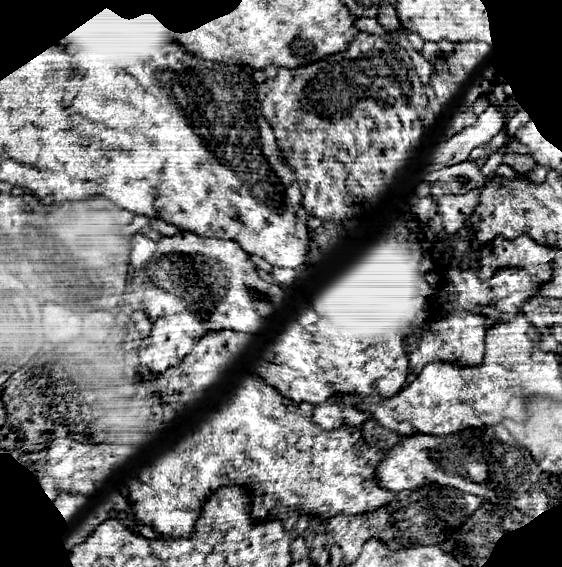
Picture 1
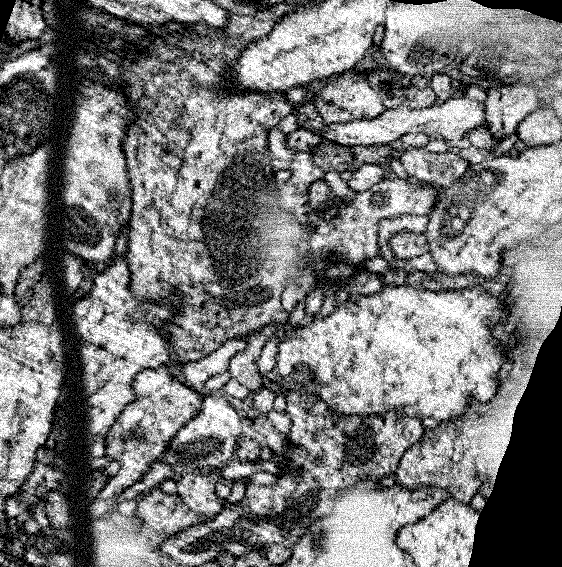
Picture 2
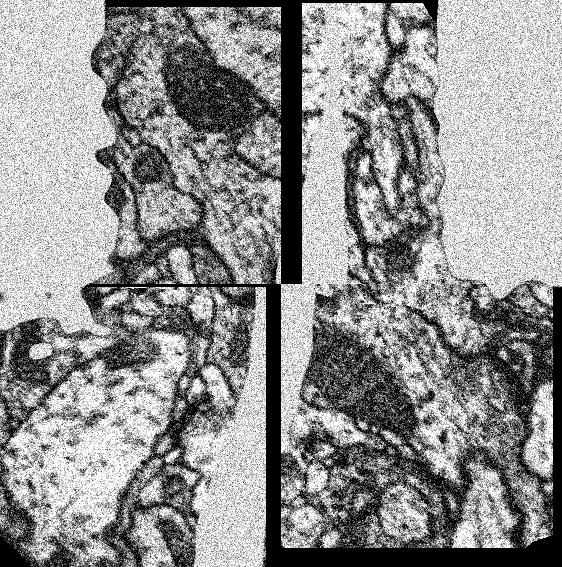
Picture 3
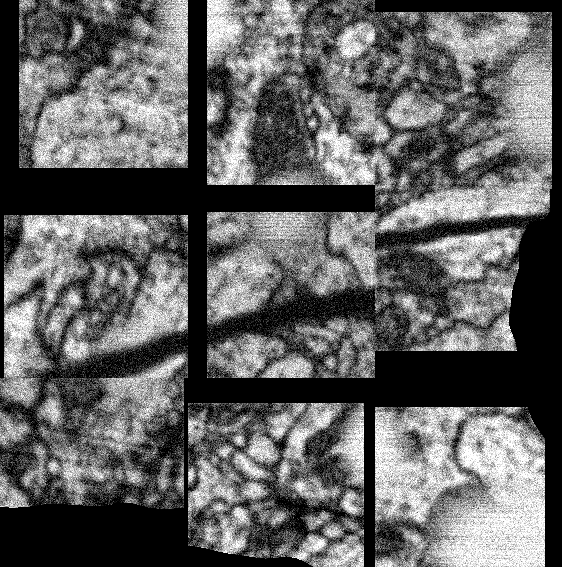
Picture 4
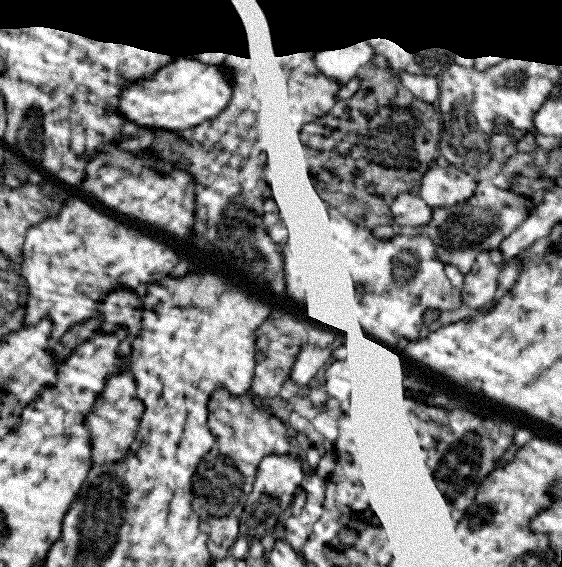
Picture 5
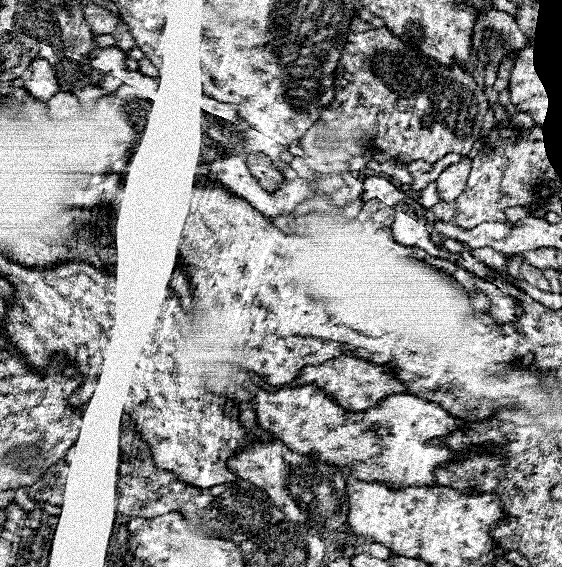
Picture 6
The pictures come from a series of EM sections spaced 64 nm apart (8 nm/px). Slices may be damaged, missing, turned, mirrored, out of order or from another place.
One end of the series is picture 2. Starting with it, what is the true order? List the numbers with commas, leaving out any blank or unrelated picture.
2, 3, 4, 5, 6, 1

